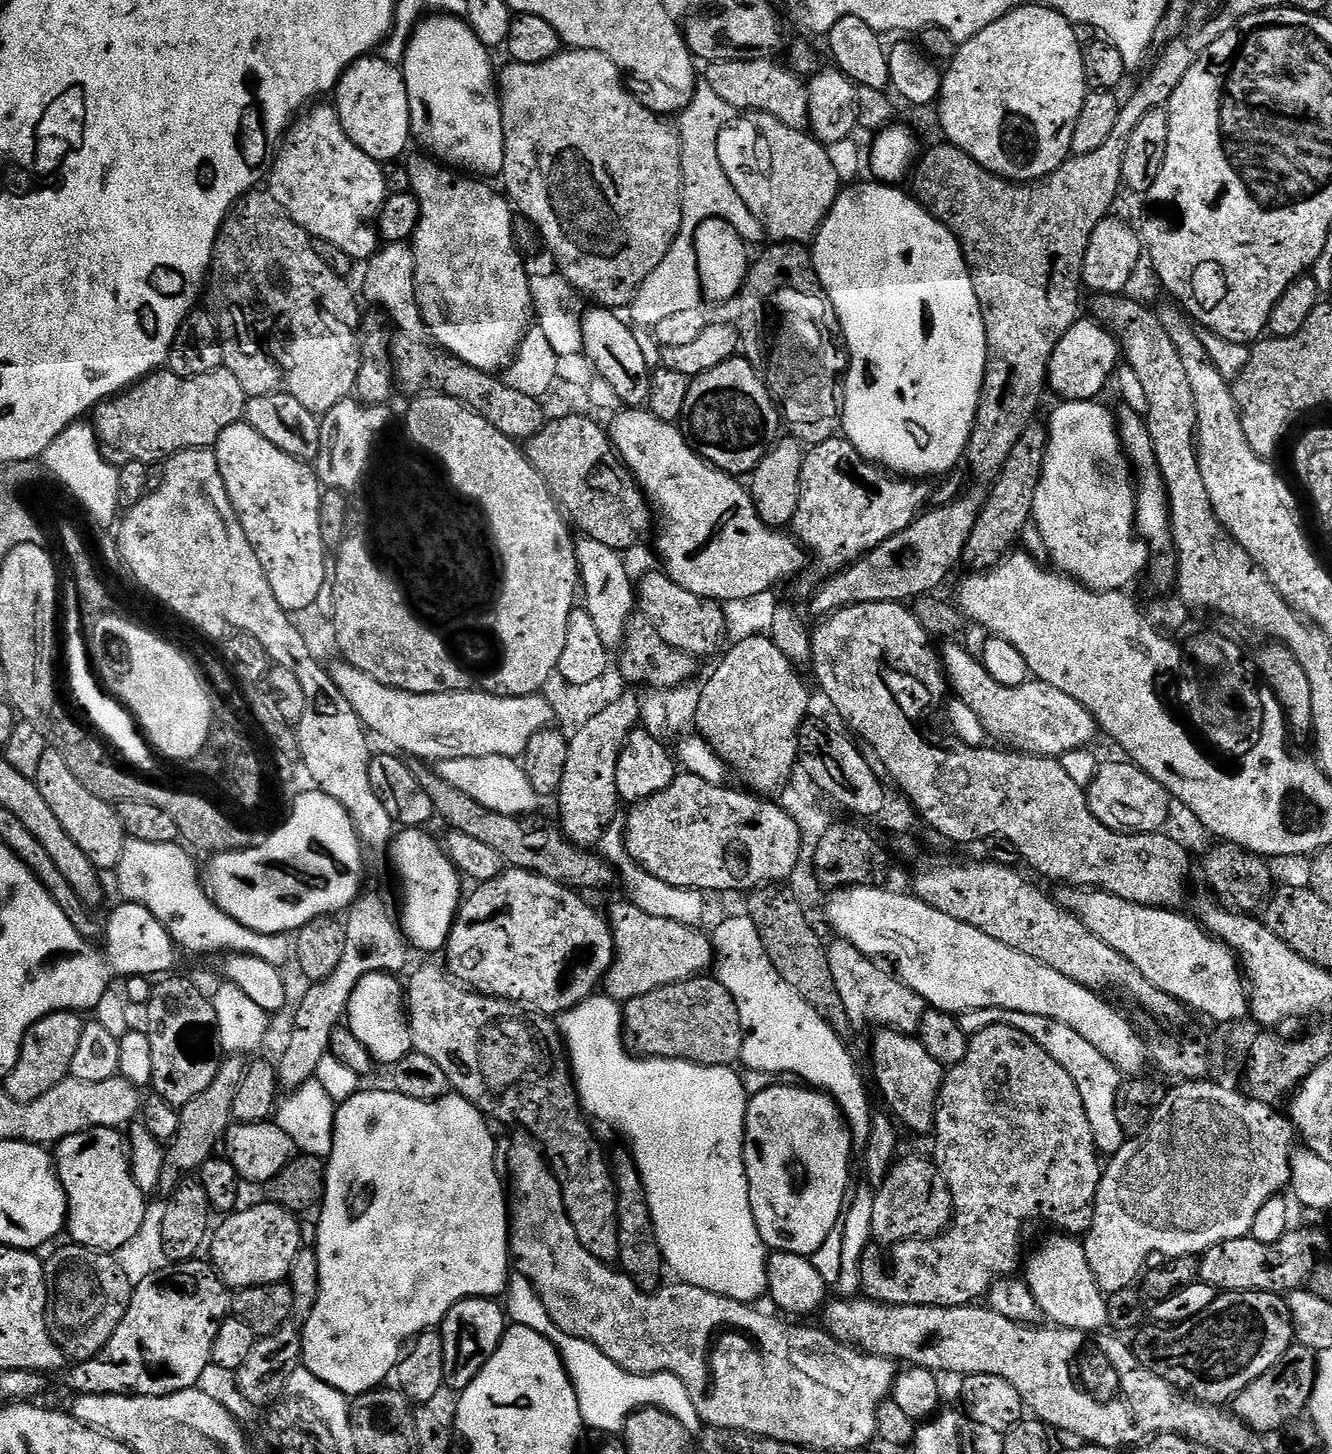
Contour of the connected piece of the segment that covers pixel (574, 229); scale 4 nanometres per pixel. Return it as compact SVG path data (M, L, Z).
M574 48L561 50L554 58L537 64L517 64L508 62L498 72L498 95L502 110L502 130L504 131L503 191L514 205L515 211L525 216L527 223L544 239L546 247L556 259L559 275L563 276L577 293L585 292L597 305L613 310L624 310L631 305L636 291L650 278L654 266L666 258L670 246L676 240L682 226L683 176L680 165L680 134L660 116L655 116L640 100L635 100L624 89L625 77L615 62L598 50Z

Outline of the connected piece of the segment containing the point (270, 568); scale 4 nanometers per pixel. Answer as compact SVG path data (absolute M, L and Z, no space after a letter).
M246 423L226 426L214 445L218 470L226 482L226 494L246 530L250 546L266 570L266 582L285 612L297 614L310 609L326 584L330 556L322 542L318 508L322 485L315 471L305 461L278 450L266 442L258 430Z

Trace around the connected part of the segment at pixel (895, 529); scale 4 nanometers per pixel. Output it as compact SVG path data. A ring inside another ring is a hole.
M846 438L827 440L807 449L802 466L798 510L790 525L791 531L810 553L811 559L812 556L816 559L818 571L823 574L842 572L849 564L855 564L865 552L894 538L894 534L906 530L916 521L930 500L930 488L924 484L927 483L889 474L872 461L865 460L863 454Z

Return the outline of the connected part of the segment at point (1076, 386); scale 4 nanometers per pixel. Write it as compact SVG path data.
M1091 318L1077 319L1070 330L1054 346L1054 354L1050 354L1047 387L1061 401L1066 400L1096 400L1104 387L1109 387L1115 377L1118 365L1121 363L1122 353L1115 336L1104 325Z

